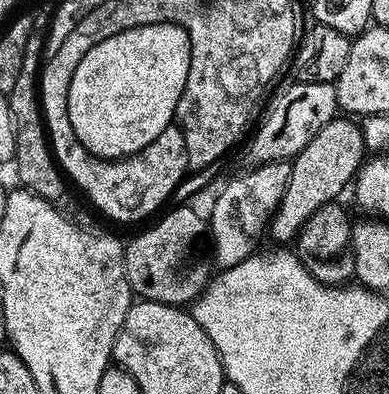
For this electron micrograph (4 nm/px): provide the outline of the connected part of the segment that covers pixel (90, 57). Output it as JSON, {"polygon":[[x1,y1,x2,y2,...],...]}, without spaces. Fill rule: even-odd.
{"polygon":[[155,19,145,27,133,27,101,39,97,47,85,54,85,63,79,65,77,71,73,71,73,79,69,79,67,114,73,135,102,161,120,161,122,157,141,152,175,121,177,103,189,79,190,62,189,35,183,26,173,22]]}

